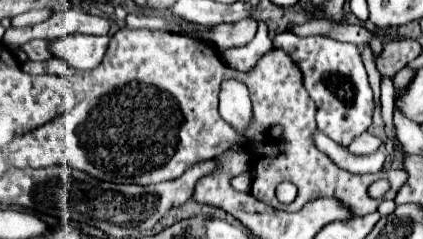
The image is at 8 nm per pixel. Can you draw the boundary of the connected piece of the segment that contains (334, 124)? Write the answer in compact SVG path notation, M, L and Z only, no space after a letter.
M282 31L282 33L276 33L276 37L272 39L272 45L274 49L282 49L284 53L288 53L292 61L300 67L304 77L304 87L310 99L316 103L316 125L320 131L324 131L338 145L348 145L354 137L362 135L370 127L372 109L374 109L372 89L360 59L360 49L354 43L340 43L330 37L298 37L292 31Z

